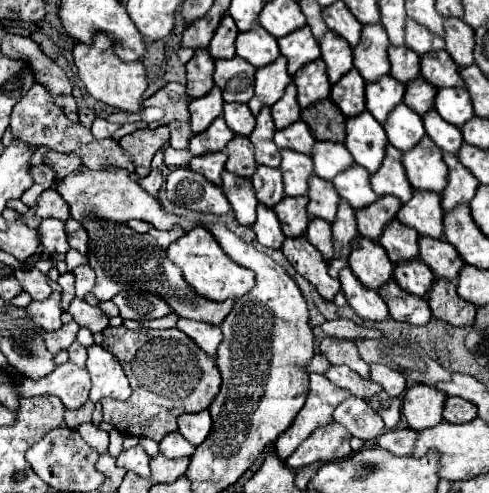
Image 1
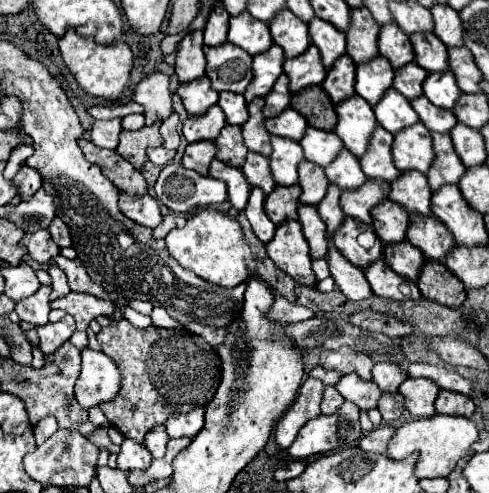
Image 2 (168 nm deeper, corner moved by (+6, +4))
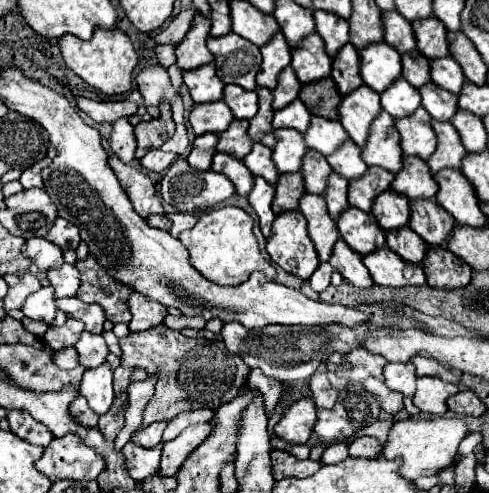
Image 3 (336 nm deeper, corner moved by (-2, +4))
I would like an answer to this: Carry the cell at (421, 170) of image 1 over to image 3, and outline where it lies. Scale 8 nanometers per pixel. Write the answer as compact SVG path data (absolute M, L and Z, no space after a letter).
M420 106L412 116L396 122L396 128L402 138L404 158L418 156L422 160L428 160L434 154L438 140L430 126L430 120L430 114Z

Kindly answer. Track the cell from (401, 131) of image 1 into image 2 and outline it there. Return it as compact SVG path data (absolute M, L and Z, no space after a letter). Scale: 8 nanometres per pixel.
M388 88L388 94L384 94L382 100L374 106L374 114L378 124L392 134L418 122L418 114L396 88Z

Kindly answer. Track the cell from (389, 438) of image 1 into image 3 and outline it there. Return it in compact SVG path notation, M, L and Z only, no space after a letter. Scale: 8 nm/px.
M362 436L356 438L350 446L350 456L364 456L364 458L374 458L382 452L382 442L378 438L370 438L370 436Z

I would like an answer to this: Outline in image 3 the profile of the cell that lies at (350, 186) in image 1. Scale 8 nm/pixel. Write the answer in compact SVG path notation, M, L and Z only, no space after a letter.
M346 140L330 158L328 158L328 164L332 166L332 170L340 176L344 176L346 180L356 180L360 176L366 174L368 166L364 164L362 156L360 156L360 148L352 142L352 140Z

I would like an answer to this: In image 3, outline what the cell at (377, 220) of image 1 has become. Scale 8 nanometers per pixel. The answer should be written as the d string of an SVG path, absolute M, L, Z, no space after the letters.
M376 166L368 168L368 172L362 178L352 180L348 186L350 206L360 208L362 212L372 212L372 204L374 204L376 196L386 192L390 188L392 180L394 180L394 174L388 170L380 170Z

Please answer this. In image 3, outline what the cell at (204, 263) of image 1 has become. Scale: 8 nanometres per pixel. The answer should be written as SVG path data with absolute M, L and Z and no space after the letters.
M222 206L212 212L206 212L198 218L196 226L182 232L178 240L188 248L192 266L208 280L216 284L240 284L254 270L266 274L268 280L274 278L276 270L270 262L260 254L256 236L252 234L252 218L236 206Z

